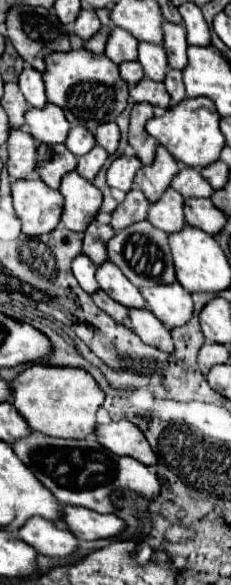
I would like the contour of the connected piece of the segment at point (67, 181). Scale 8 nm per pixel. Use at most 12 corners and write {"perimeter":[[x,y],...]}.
{"perimeter":[[76,171],[62,177],[62,223],[86,231],[102,193]]}

